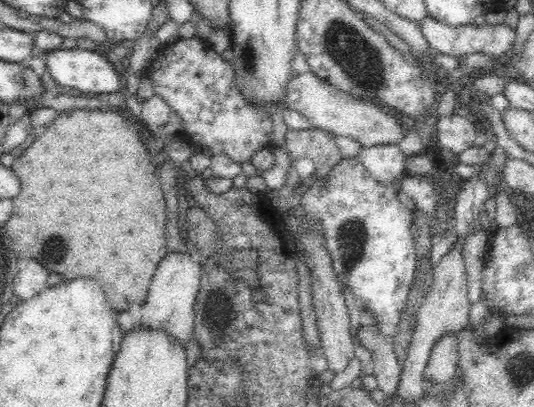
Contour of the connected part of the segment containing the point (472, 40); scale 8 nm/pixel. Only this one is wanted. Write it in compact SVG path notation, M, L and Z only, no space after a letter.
M427 16L423 21L419 22L419 25L430 48L435 52L452 57L462 57L473 52L483 52L501 63L509 54L514 44L514 38L516 38L516 29L506 23L495 27L483 23L482 25L470 24L470 26L452 28Z

